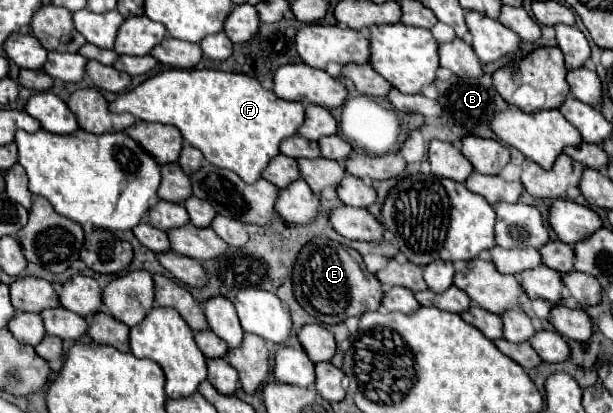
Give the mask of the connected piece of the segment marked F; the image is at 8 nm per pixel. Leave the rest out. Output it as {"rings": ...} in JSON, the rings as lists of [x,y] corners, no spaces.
{"rings":[[[172,68],[172,70],[156,72],[154,76],[138,84],[134,90],[120,94],[114,102],[108,104],[108,110],[116,114],[130,112],[136,120],[144,120],[144,122],[160,122],[160,124],[176,126],[184,142],[198,148],[210,164],[236,172],[244,182],[256,182],[262,170],[268,166],[268,162],[280,152],[278,150],[280,142],[296,134],[298,126],[304,122],[304,106],[300,102],[288,102],[288,100],[276,98],[274,92],[264,90],[260,82],[256,82],[256,78],[250,78],[246,74],[206,70],[206,68],[204,70]]]}

